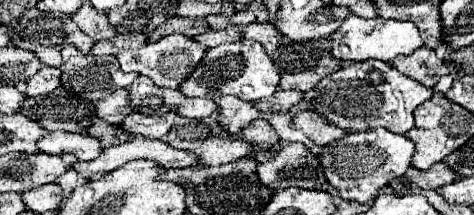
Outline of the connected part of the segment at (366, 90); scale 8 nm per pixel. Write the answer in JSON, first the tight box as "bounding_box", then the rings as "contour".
{"bounding_box":[314,60,434,134],"contour":[[[364,60],[342,66],[338,72],[324,76],[314,90],[314,112],[320,114],[328,124],[338,126],[346,132],[382,126],[394,134],[406,134],[410,128],[414,128],[414,108],[434,94],[430,88],[414,82],[412,78],[398,74],[398,70],[382,60]]]}

